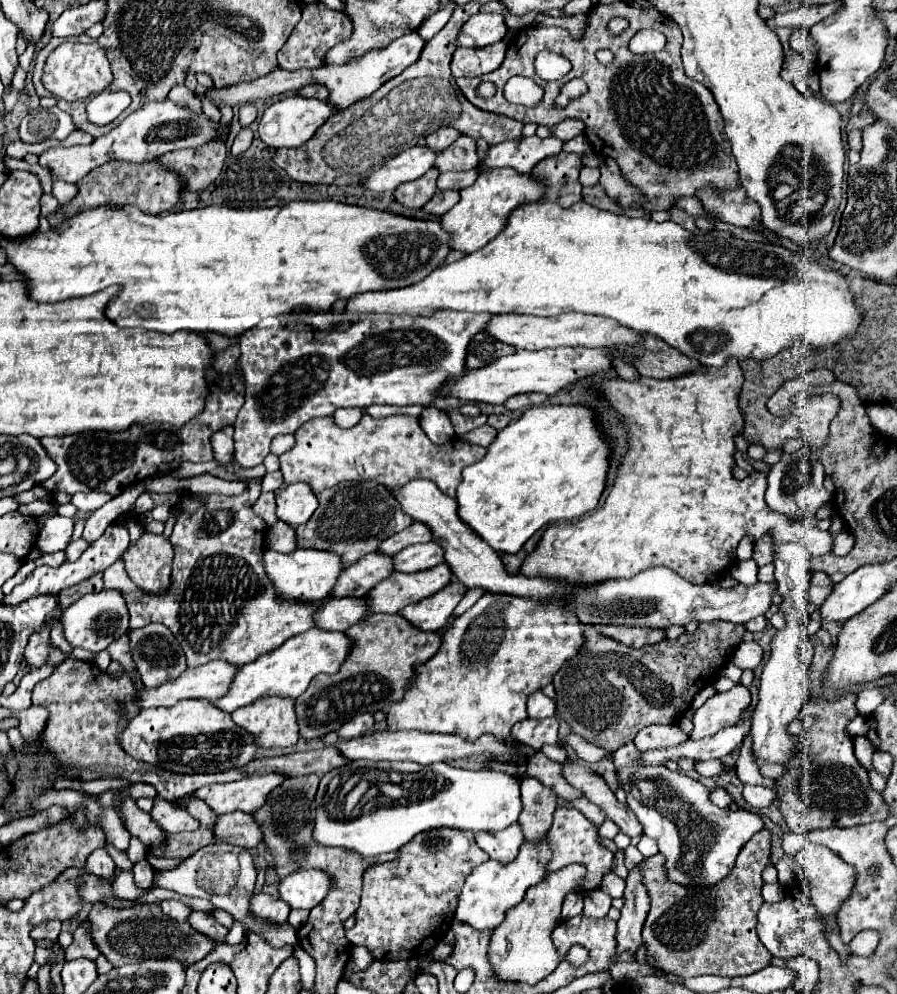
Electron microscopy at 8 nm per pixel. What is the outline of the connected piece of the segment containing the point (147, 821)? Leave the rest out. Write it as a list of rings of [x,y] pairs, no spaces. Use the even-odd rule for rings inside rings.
[[[131,798],[123,800],[119,804],[119,812],[121,812],[123,824],[129,830],[129,834],[137,836],[147,848],[163,844],[163,840],[165,840],[163,830],[151,820],[151,816],[147,812],[143,812],[143,810],[137,808],[135,800],[131,800]]]

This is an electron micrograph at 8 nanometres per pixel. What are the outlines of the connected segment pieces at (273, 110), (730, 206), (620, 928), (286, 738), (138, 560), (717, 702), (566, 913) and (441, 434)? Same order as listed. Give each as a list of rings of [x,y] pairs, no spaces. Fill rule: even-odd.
[[[291,94],[275,104],[271,104],[261,118],[259,124],[259,136],[269,148],[297,148],[299,144],[305,144],[315,136],[315,132],[337,112],[333,104],[327,100],[317,98],[303,98],[299,94]]]
[[[743,188],[731,190],[731,192],[721,192],[721,194],[709,194],[711,190],[699,190],[697,198],[703,202],[705,210],[713,210],[719,220],[741,226],[741,228],[751,228],[761,222],[761,212],[759,204],[747,198]]]
[[[639,866],[633,868],[625,880],[625,906],[621,908],[621,918],[617,920],[617,948],[619,952],[635,952],[641,946],[641,928],[649,912],[649,896],[643,884],[643,872]]]
[[[267,696],[247,708],[231,712],[235,724],[249,730],[261,748],[287,748],[299,740],[299,728],[295,720],[295,700],[281,696]]]
[[[145,532],[137,544],[131,544],[123,554],[129,578],[153,596],[171,588],[173,546],[163,536]]]
[[[737,684],[735,688],[727,692],[719,692],[711,696],[695,714],[693,714],[693,732],[689,734],[691,740],[701,740],[707,736],[717,734],[721,728],[735,724],[751,702],[751,694],[747,692],[745,686]]]
[[[569,894],[563,902],[561,916],[563,916],[563,920],[567,920],[567,918],[581,914],[581,910],[583,910],[583,896],[581,894]]]
[[[429,406],[423,410],[423,416],[419,416],[419,420],[421,420],[421,428],[431,438],[431,442],[445,444],[455,438],[455,432],[451,428],[451,420],[449,420],[447,412],[443,412],[435,406]]]

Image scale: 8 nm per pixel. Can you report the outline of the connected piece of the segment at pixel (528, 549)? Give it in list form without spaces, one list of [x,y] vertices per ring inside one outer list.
[[[537,532],[531,540],[527,540],[525,542],[525,546],[517,552],[517,554],[499,554],[501,556],[501,560],[503,560],[503,564],[505,564],[505,568],[509,570],[509,572],[517,572],[519,568],[521,568],[521,564],[523,564],[523,560],[535,550],[535,544],[539,542],[539,538],[541,538],[541,532]]]

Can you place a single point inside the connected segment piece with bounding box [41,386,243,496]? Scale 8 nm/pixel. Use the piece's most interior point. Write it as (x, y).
(108, 462)

